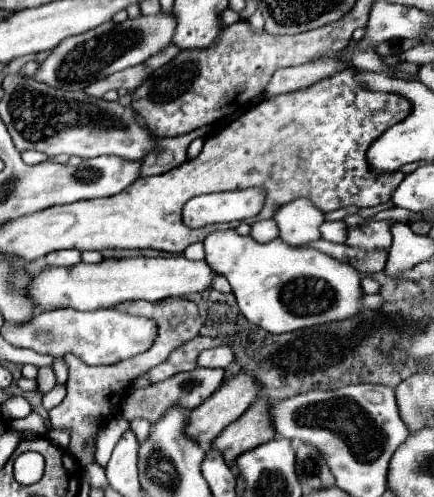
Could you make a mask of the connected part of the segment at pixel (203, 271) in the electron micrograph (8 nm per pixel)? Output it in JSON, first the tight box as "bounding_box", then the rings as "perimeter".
{"bounding_box":[29,257,217,311],"perimeter":[[[135,257],[135,259],[105,259],[101,263],[75,267],[47,267],[43,273],[35,275],[29,285],[29,297],[41,309],[73,307],[79,311],[95,311],[105,307],[115,307],[117,303],[129,299],[161,301],[167,297],[185,297],[189,293],[205,291],[213,285],[217,271],[213,271],[205,261],[189,261],[179,257]]]}

